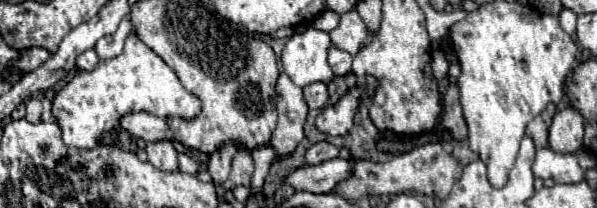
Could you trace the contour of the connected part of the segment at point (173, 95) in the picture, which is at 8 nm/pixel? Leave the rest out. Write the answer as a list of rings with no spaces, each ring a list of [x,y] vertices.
[[[135,33],[127,37],[121,55],[99,61],[93,71],[79,69],[77,75],[55,95],[51,107],[63,143],[77,149],[93,149],[99,145],[103,133],[115,131],[125,115],[137,111],[157,117],[195,119],[201,113],[201,101],[181,85],[175,71],[139,41]]]

